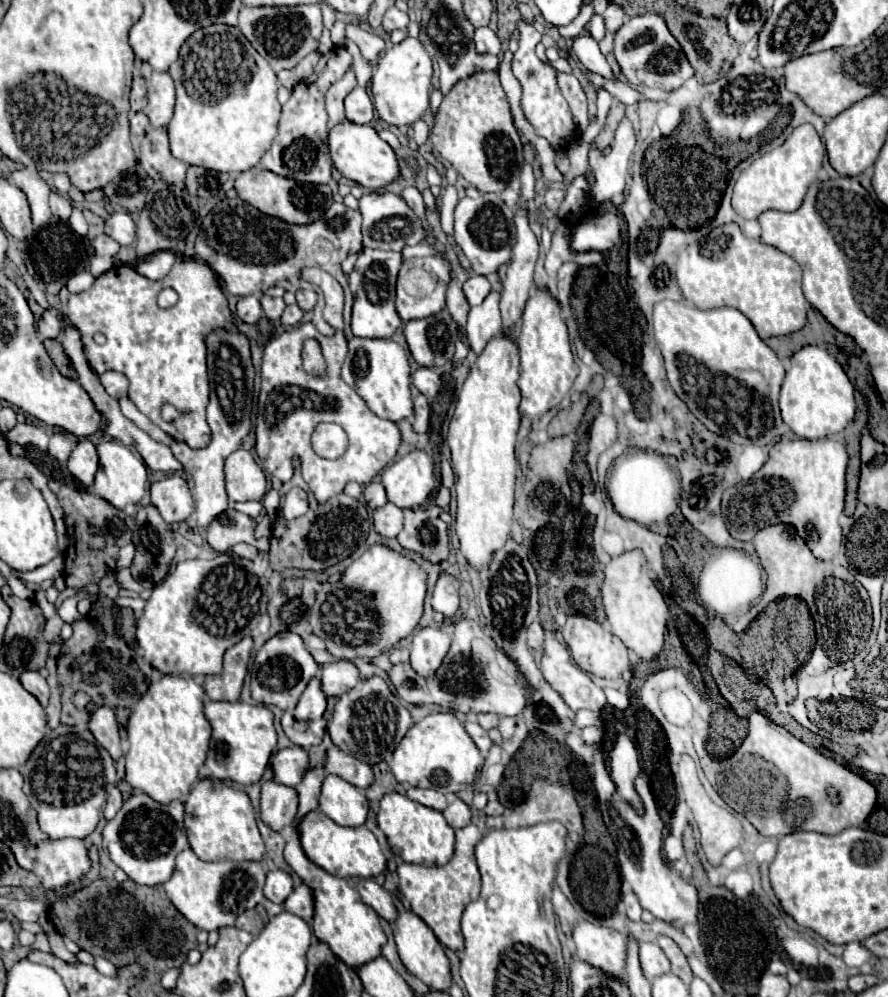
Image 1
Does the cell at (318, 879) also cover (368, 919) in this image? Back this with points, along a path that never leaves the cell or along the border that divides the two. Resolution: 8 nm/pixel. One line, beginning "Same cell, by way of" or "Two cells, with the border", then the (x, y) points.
Same cell, by way of (323, 876), (341, 901)

